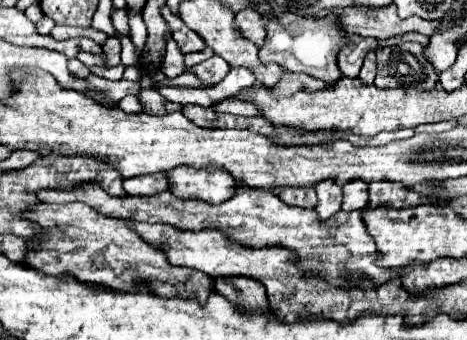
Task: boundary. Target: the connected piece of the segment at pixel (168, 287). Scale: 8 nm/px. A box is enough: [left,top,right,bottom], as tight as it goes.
[24,203,214,305]

